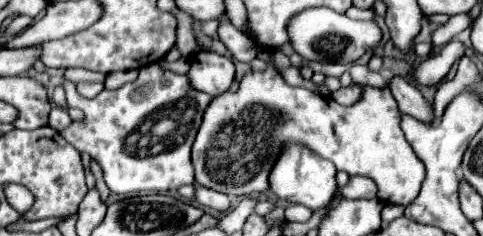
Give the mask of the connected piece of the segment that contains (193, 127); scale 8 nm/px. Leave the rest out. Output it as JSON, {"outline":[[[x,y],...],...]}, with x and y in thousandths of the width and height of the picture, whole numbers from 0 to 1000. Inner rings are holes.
{"outline":[[[315,267],[290,292],[282,343],[253,360],[248,377],[215,377],[195,419],[174,419],[153,377],[149,343],[133,352],[137,419],[145,453],[161,453],[174,479],[170,513],[149,513],[124,572],[161,631],[161,648],[182,648],[211,716],[215,767],[232,818],[261,826],[277,809],[356,809],[373,784],[402,775],[402,708],[393,682],[393,631],[402,581],[414,547],[427,453],[439,403],[402,377],[389,318],[369,318],[340,292],[331,267]],[[373,436],[373,538],[348,581],[319,581],[298,530],[306,513],[327,513],[323,479]]]}

